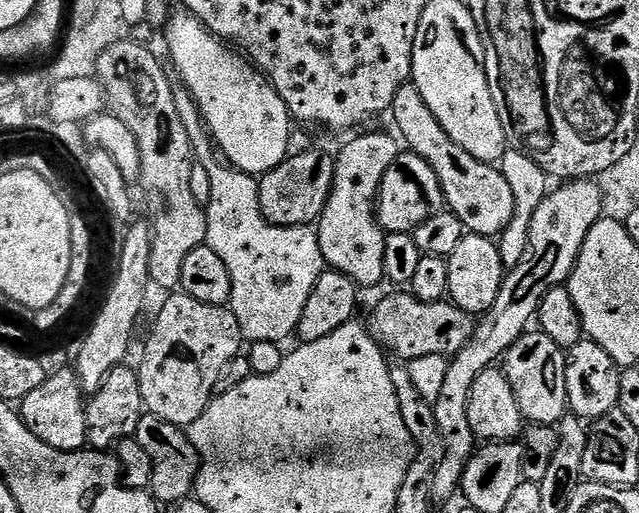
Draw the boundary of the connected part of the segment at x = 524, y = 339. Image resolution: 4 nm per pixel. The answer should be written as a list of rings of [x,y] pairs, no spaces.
[[[525,332],[512,344],[501,362],[501,369],[517,396],[517,408],[521,408],[524,419],[537,426],[555,426],[568,413],[565,368],[567,355],[549,336],[541,332]]]

